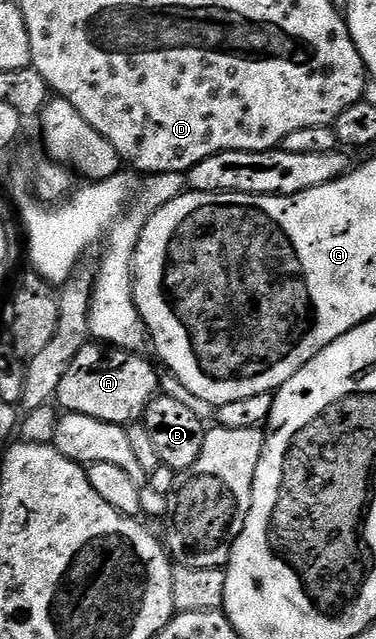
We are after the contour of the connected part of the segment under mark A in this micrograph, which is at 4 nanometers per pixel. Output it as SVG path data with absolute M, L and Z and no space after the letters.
M88 343L77 351L77 359L69 363L69 371L61 379L57 405L69 413L90 415L93 419L126 427L142 418L160 389L160 374L155 374L154 367L143 355L103 343Z

